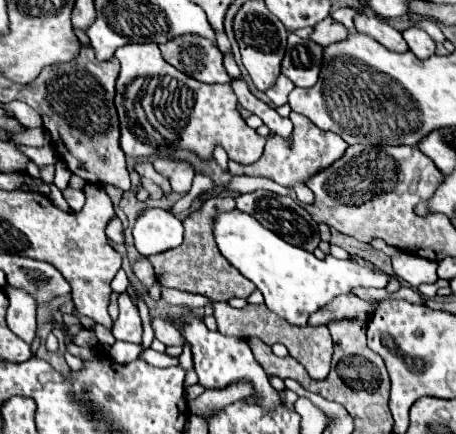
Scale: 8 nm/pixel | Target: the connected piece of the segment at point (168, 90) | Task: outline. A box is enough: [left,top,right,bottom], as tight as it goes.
[115,44,265,164]

